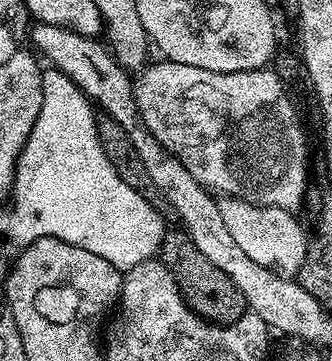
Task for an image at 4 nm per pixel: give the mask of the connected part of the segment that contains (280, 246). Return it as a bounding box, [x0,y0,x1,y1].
[220,197,306,275]

